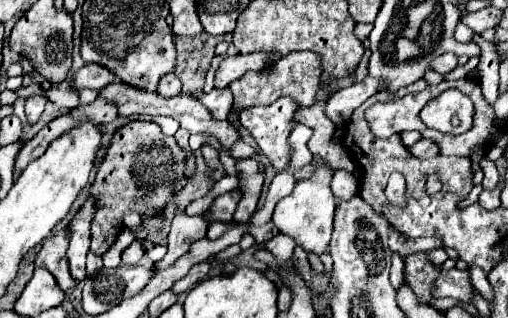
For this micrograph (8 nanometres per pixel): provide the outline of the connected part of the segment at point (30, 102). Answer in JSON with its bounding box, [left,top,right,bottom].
[25,94,47,124]

